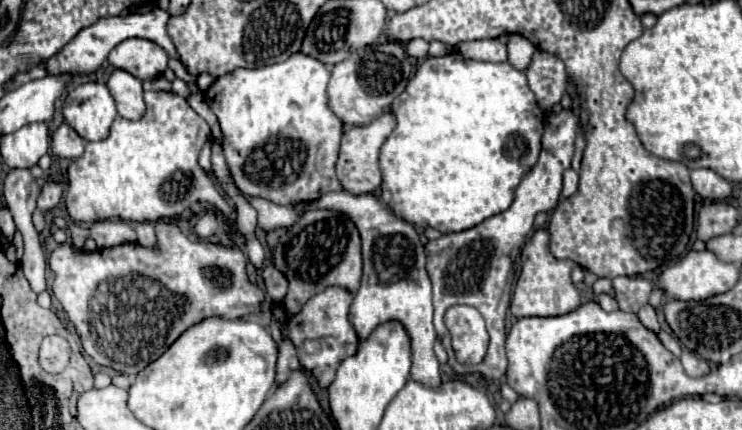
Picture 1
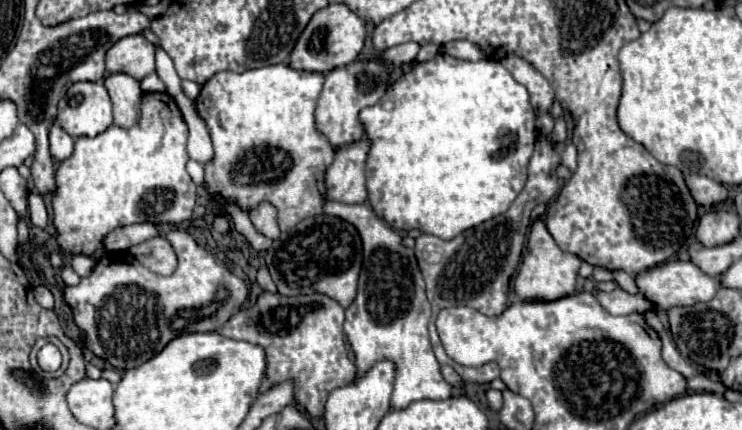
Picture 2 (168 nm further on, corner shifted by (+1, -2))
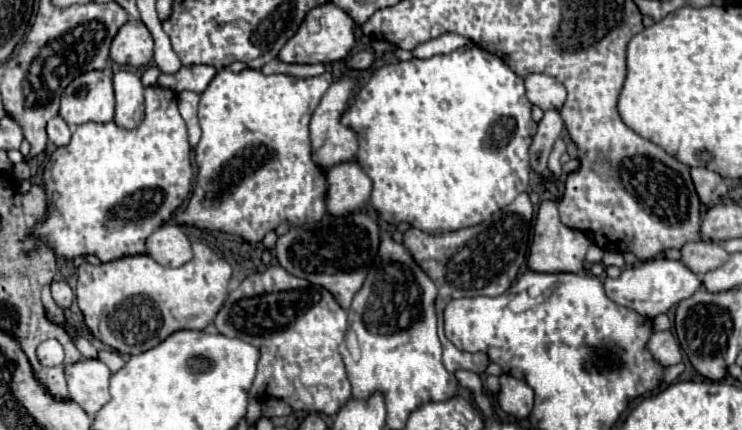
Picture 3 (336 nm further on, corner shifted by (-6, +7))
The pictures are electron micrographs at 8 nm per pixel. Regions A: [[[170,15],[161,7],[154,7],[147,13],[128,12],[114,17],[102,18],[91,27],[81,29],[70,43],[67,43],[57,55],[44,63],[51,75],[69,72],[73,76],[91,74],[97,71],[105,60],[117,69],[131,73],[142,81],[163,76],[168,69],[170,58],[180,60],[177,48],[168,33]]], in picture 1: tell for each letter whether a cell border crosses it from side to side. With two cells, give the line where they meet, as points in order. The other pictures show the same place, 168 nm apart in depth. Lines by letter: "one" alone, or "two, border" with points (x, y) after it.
A: two, border (169, 58), (156, 42), (146, 38), (129, 37), (119, 42), (108, 53), (108, 59)

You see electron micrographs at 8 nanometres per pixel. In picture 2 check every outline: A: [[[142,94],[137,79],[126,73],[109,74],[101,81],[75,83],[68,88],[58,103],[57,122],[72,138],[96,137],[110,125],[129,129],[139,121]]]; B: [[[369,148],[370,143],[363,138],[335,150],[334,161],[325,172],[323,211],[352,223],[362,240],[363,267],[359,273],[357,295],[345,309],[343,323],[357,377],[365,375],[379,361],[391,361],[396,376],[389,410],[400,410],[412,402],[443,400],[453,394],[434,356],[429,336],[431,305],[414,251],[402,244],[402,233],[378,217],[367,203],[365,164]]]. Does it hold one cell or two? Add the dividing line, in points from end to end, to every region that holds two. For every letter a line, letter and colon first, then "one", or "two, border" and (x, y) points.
A: two, border (103, 80), (103, 85), (111, 103), (113, 124)
B: two, border (325, 200), (336, 200), (345, 203), (366, 202)

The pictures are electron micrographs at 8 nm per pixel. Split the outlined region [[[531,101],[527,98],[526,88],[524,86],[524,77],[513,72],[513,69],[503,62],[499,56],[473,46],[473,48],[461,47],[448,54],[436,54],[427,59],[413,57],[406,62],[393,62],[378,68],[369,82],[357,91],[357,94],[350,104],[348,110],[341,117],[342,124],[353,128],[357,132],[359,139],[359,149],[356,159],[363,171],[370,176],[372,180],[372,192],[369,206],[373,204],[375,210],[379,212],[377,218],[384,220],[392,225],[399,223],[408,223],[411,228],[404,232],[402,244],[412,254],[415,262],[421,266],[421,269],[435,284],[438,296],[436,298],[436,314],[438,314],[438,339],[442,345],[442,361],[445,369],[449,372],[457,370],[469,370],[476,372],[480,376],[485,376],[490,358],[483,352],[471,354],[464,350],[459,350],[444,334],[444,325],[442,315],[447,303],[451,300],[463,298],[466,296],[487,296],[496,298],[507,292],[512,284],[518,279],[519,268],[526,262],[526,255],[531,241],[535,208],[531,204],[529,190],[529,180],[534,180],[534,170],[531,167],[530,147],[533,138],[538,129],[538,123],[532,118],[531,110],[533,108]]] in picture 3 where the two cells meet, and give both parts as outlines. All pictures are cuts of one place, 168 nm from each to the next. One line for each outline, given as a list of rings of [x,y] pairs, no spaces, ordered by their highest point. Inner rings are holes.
[[[473,46],[473,48],[461,47],[448,54],[436,54],[427,59],[413,57],[406,62],[393,62],[378,68],[369,82],[357,91],[357,94],[350,104],[348,110],[341,117],[342,124],[353,128],[359,139],[359,149],[356,159],[363,171],[372,180],[372,192],[369,206],[373,204],[379,212],[377,218],[392,225],[408,223],[412,228],[418,228],[430,234],[444,234],[454,230],[462,230],[470,226],[476,226],[483,221],[488,221],[493,213],[502,210],[508,204],[515,201],[515,198],[525,191],[531,190],[529,180],[534,180],[534,170],[531,167],[530,147],[538,129],[538,123],[532,118],[533,108],[531,101],[527,98],[524,86],[524,77],[513,72],[513,69],[503,62],[499,56]]]
[[[525,191],[511,204],[493,213],[488,221],[476,226],[444,234],[430,234],[412,227],[404,232],[402,244],[409,250],[423,272],[433,280],[438,291],[435,302],[438,314],[438,339],[442,345],[442,361],[449,372],[469,370],[485,376],[490,363],[489,356],[483,352],[471,354],[456,348],[444,334],[442,315],[446,304],[451,300],[474,295],[496,298],[511,288],[519,277],[519,268],[526,262],[528,245],[531,241],[532,222],[535,217],[535,208],[531,203],[529,191]]]

